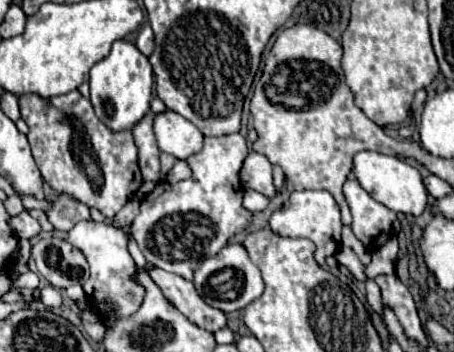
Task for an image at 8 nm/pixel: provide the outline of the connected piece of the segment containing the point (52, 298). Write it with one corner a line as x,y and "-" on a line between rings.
45,286
41,288
41,302
49,308
57,308
61,306
61,290
53,288
53,286

